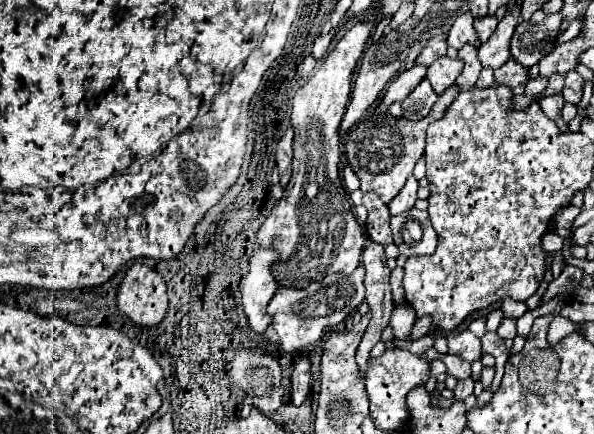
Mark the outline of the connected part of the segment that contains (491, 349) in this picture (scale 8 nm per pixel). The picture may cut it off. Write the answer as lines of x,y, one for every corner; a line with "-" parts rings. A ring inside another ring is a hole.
487,332
487,334
481,338
481,342
483,342
485,354
495,356
495,360
497,360
497,364
495,364
495,380
493,380
493,384
491,384
491,392
495,392
495,390
499,388
499,384
501,384
503,366
505,366
507,358
509,358
509,350
505,348
503,338
499,338
497,332

